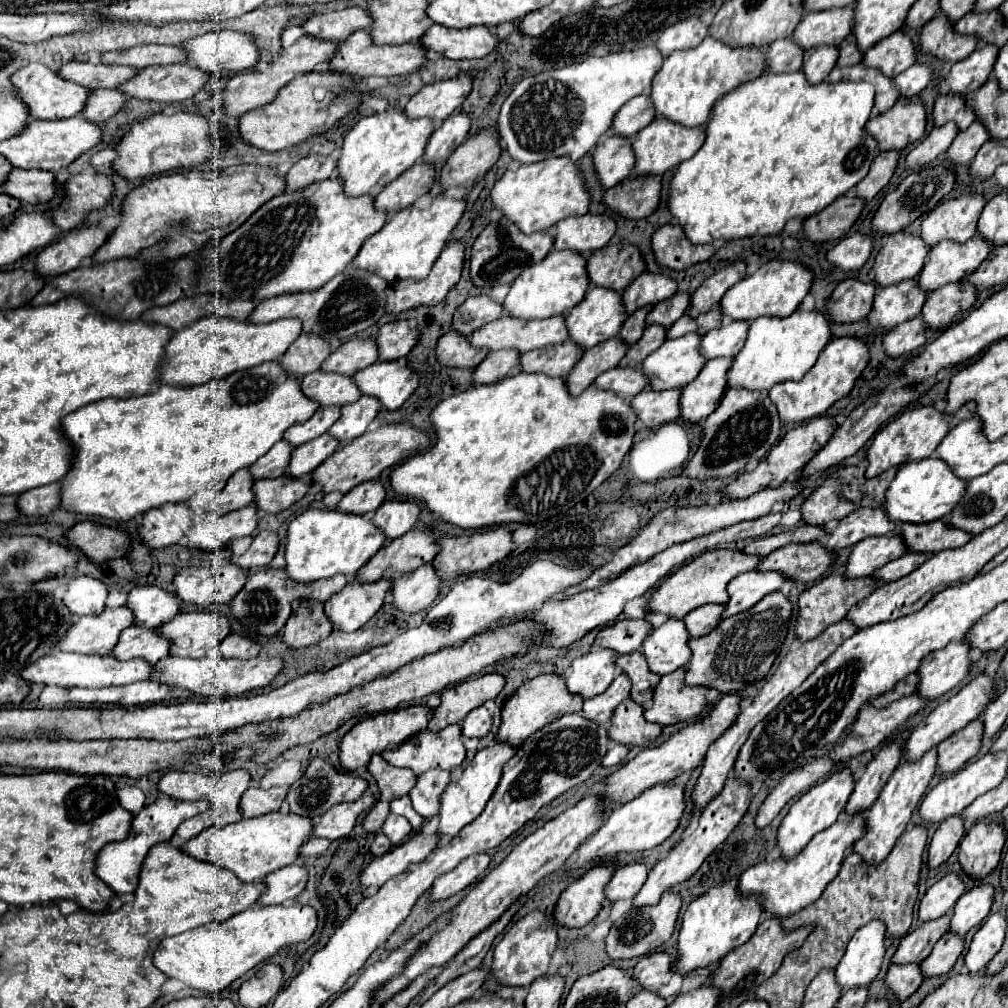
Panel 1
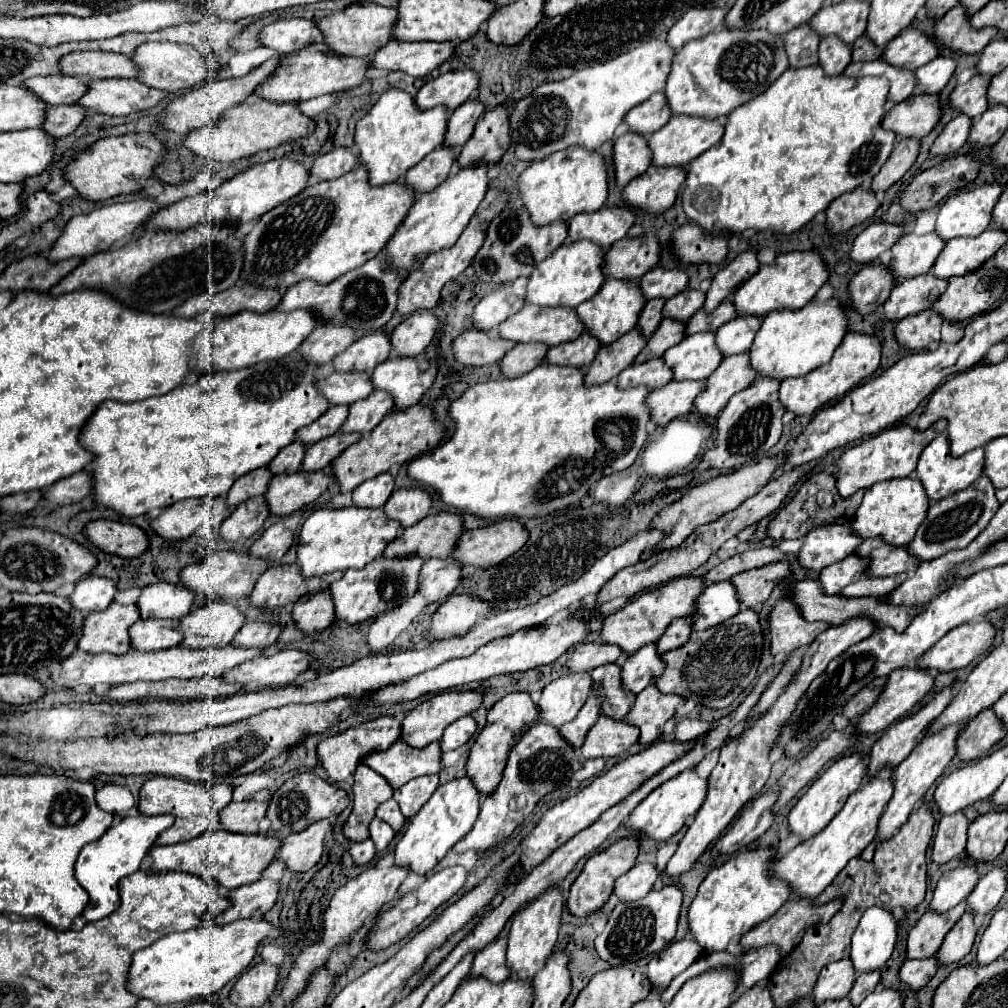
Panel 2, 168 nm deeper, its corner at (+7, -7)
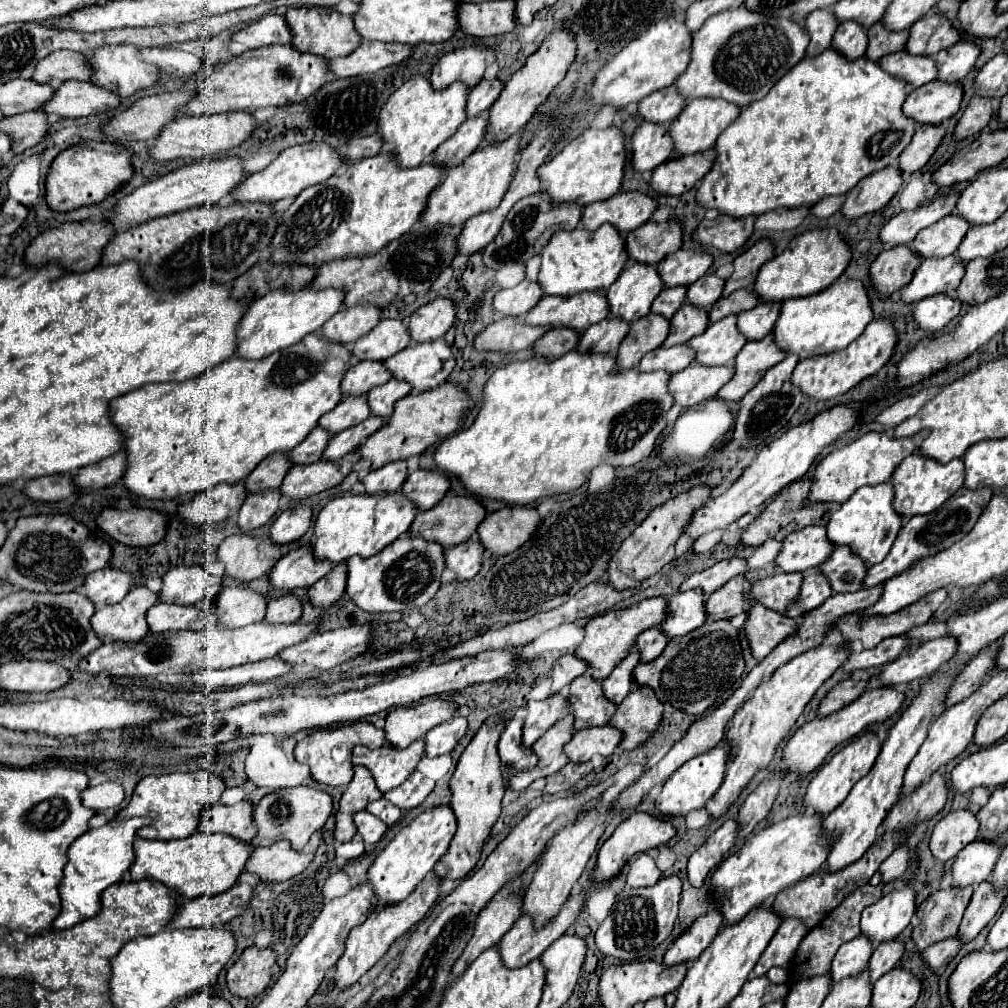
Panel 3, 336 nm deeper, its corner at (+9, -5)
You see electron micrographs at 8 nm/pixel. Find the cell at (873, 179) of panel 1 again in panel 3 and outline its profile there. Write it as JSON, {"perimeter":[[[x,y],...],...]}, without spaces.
{"perimeter":[[[917,125],[911,143],[899,155],[899,171],[901,173],[919,171],[929,161],[929,157],[933,155],[933,151],[937,149],[937,145],[941,143],[943,135],[945,135],[943,127]]]}

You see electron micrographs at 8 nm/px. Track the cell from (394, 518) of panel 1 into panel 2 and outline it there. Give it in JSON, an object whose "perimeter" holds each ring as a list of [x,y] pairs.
{"perimeter":[[[421,487],[395,489],[385,503],[385,513],[389,519],[399,521],[403,527],[411,527],[431,511],[431,493]]]}

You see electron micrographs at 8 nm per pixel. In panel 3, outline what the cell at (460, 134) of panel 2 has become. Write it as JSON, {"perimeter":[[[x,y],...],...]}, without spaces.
{"perimeter":[[[497,79],[477,83],[477,87],[473,87],[467,97],[467,105],[465,105],[467,117],[477,117],[483,111],[487,111],[495,103],[495,99],[499,97],[501,89],[503,89],[503,83]]]}

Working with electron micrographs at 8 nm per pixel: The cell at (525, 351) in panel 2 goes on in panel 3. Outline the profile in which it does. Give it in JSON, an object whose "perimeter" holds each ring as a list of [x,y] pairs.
{"perimeter":[[[553,329],[547,331],[543,337],[539,337],[533,343],[533,353],[535,357],[541,357],[545,361],[557,359],[565,353],[569,353],[577,345],[577,331],[567,331],[567,329]]]}

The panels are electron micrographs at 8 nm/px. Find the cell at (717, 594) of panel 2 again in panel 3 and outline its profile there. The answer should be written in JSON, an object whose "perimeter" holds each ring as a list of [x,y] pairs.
{"perimeter":[[[685,591],[669,597],[667,619],[661,625],[667,637],[683,637],[693,629],[701,627],[707,621],[705,593],[703,591]]]}

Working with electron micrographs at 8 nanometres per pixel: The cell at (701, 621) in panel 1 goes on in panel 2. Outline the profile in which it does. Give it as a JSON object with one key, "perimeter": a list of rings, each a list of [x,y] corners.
{"perimeter":[[[687,617],[687,619],[675,619],[667,627],[667,631],[659,637],[659,641],[655,643],[657,645],[657,653],[661,655],[661,653],[667,653],[667,651],[677,649],[683,643],[687,643],[687,639],[691,635],[691,623],[693,623],[691,617]]]}

